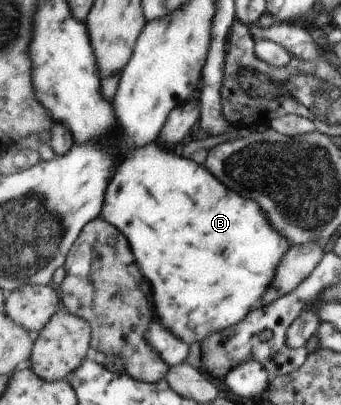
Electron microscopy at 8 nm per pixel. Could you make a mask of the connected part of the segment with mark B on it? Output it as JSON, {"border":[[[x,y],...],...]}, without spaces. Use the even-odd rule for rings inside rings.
{"border":[[[155,143],[149,145],[141,145],[133,151],[123,151],[121,159],[119,159],[119,169],[113,171],[113,179],[111,183],[107,183],[107,203],[103,203],[103,211],[100,218],[106,220],[108,224],[118,228],[120,232],[129,241],[131,251],[134,252],[135,263],[138,264],[138,270],[143,273],[143,279],[150,285],[151,301],[155,308],[155,315],[158,322],[168,329],[176,338],[183,340],[188,346],[191,343],[199,343],[206,335],[225,330],[226,327],[234,326],[237,322],[241,322],[243,318],[253,310],[255,306],[260,305],[260,299],[266,293],[267,286],[274,279],[275,266],[282,259],[282,255],[286,253],[290,245],[285,245],[285,239],[277,231],[269,229],[270,222],[265,221],[265,213],[258,203],[249,201],[249,199],[241,199],[237,193],[233,193],[224,185],[221,185],[211,174],[209,170],[203,169],[202,164],[196,164],[189,159],[179,159],[177,155],[173,155],[171,151],[161,149]]]}

